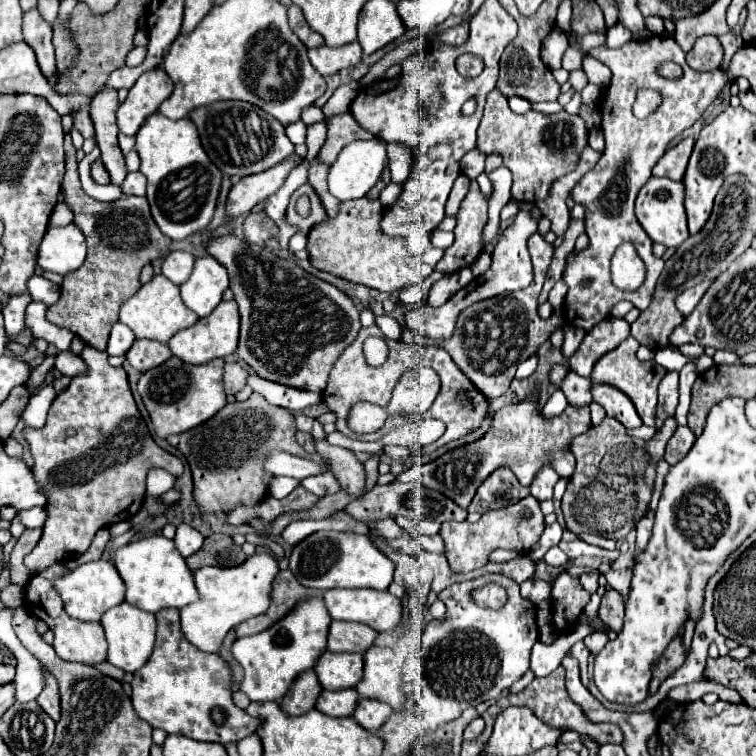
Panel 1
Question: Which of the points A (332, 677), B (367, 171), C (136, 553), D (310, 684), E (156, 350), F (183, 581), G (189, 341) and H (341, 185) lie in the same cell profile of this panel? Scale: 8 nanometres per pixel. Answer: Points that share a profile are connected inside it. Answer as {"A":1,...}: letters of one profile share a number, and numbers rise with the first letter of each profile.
{"A":1,"B":2,"C":3,"D":4,"E":5,"F":3,"G":6,"H":2}

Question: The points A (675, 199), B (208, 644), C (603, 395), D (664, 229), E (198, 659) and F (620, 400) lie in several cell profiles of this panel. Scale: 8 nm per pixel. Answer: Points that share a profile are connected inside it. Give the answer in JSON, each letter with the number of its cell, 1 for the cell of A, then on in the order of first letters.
{"A":1,"B":2,"C":3,"D":1,"E":4,"F":3}

